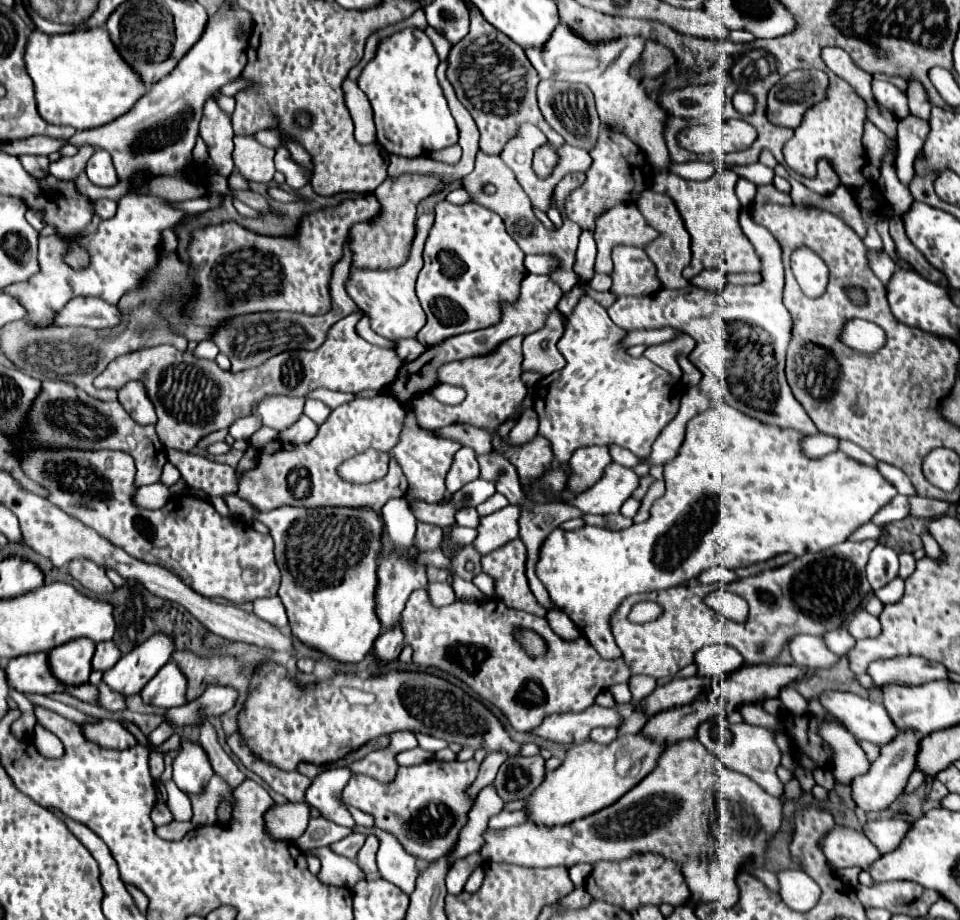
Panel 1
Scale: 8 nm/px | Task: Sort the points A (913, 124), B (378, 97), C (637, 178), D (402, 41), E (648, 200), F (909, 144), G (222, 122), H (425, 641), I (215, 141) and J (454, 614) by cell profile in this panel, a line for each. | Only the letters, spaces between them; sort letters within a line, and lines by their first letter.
A F
B D
C
E
G I
H J

